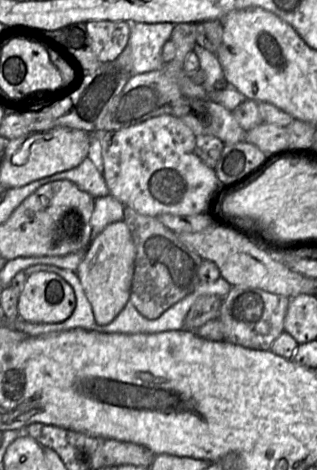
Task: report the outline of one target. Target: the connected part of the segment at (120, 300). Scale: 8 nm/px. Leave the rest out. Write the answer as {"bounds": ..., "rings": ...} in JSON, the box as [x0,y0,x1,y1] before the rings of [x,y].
{"bounds":[77,224,135,325],"rings":[[[108,224],[89,244],[77,274],[89,300],[94,318],[100,325],[110,323],[128,303],[135,267],[135,245],[127,224]]]}

